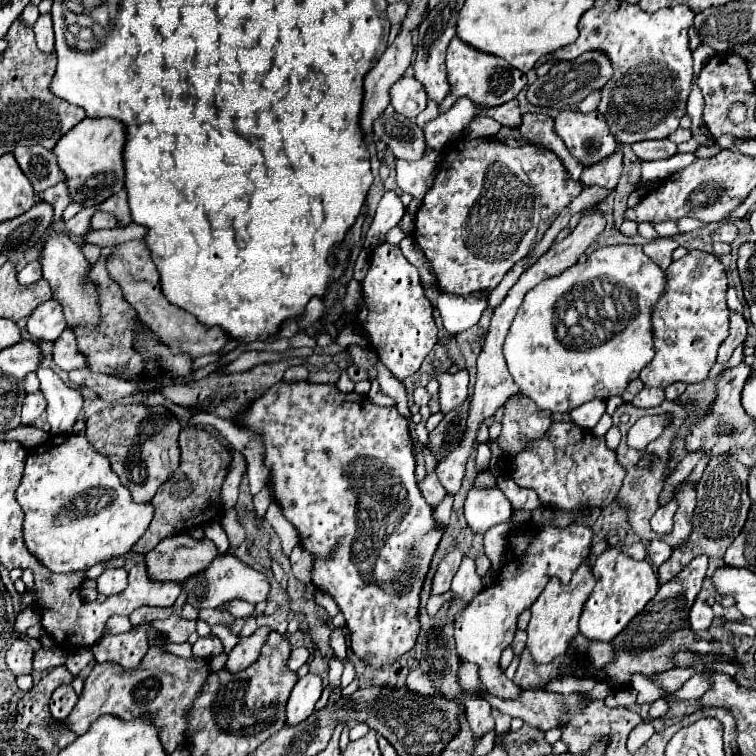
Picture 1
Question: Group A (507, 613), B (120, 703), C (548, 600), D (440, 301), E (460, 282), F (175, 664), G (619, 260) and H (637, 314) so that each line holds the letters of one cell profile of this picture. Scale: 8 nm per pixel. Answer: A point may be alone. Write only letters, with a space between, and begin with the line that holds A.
A
B F
C
D
E
G H

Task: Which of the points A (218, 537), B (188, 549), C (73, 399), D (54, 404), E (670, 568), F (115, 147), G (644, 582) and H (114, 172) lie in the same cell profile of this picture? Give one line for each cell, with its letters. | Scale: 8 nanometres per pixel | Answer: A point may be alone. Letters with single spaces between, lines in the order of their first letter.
A
B
C D
E
F H
G

